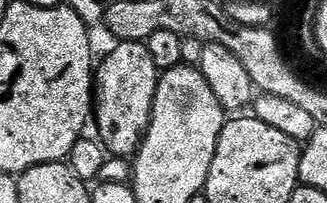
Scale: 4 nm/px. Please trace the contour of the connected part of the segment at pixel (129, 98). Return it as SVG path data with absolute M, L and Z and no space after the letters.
M117 42L115 46L116 48L105 57L104 64L101 67L99 64L94 75L94 127L96 123L97 129L100 130L99 138L113 156L132 157L140 150L140 144L148 134L161 72L154 65L144 43Z

